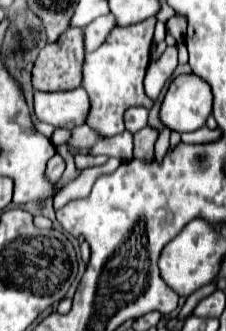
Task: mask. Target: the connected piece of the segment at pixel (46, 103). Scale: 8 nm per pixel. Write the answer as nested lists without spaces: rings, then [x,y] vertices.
[[[83,88],[67,92],[35,92],[33,94],[35,118],[55,128],[73,128],[85,124],[89,110],[87,92]]]

